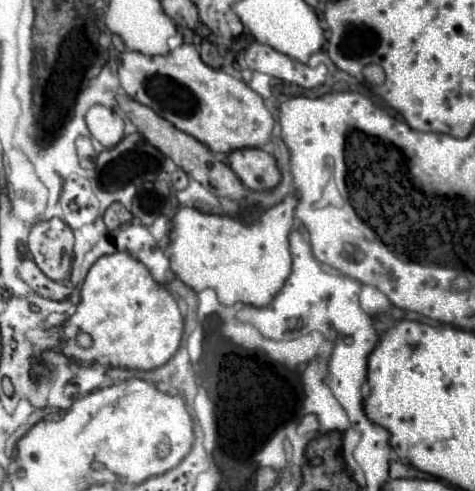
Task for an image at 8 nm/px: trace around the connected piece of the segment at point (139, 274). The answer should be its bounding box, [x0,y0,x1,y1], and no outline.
[60,252,182,370]

